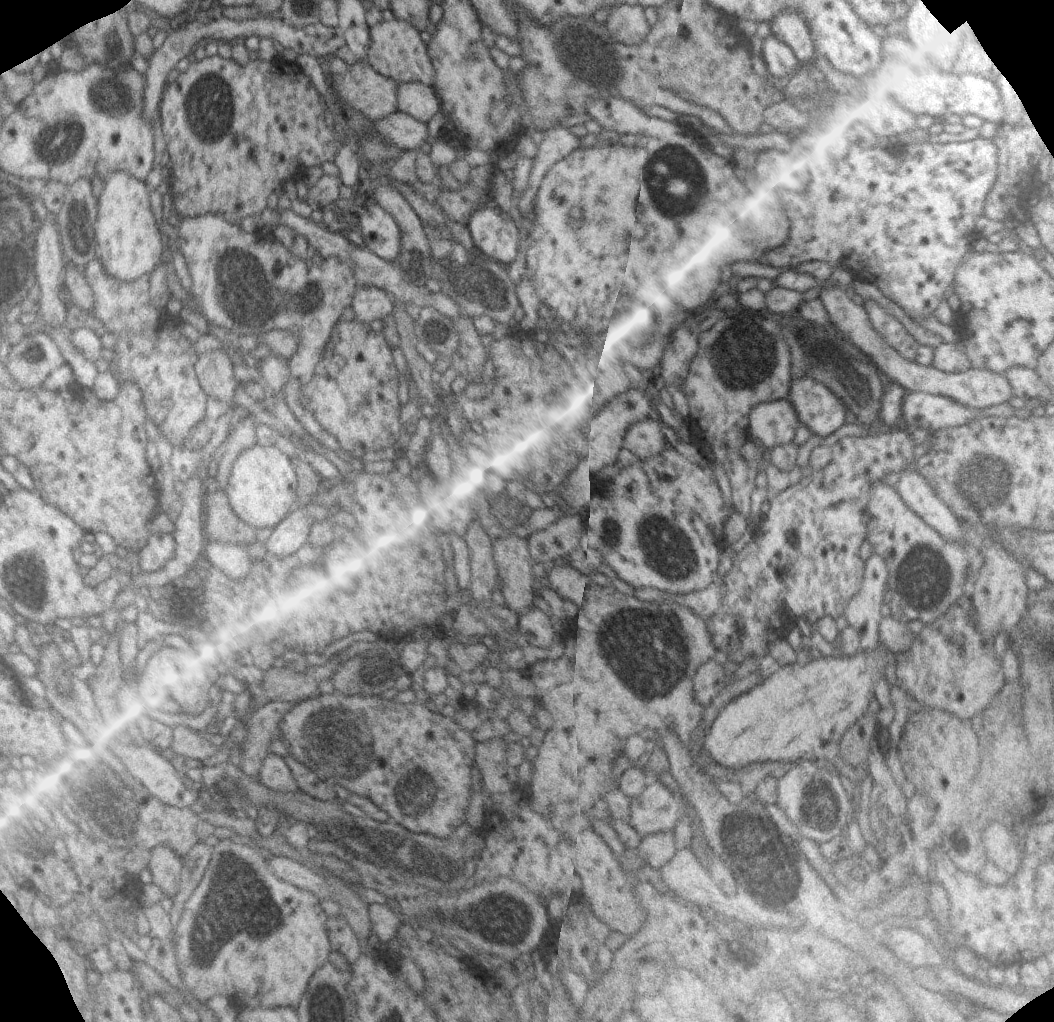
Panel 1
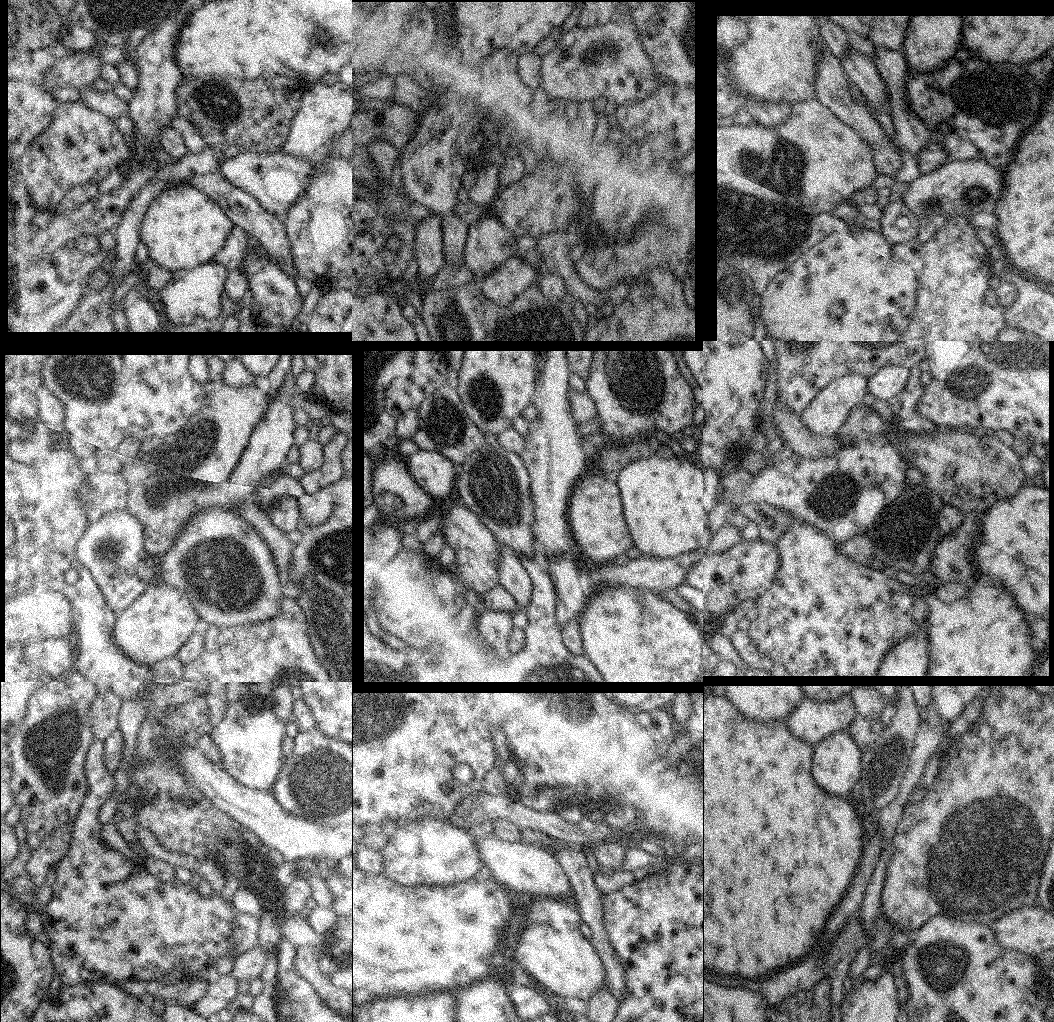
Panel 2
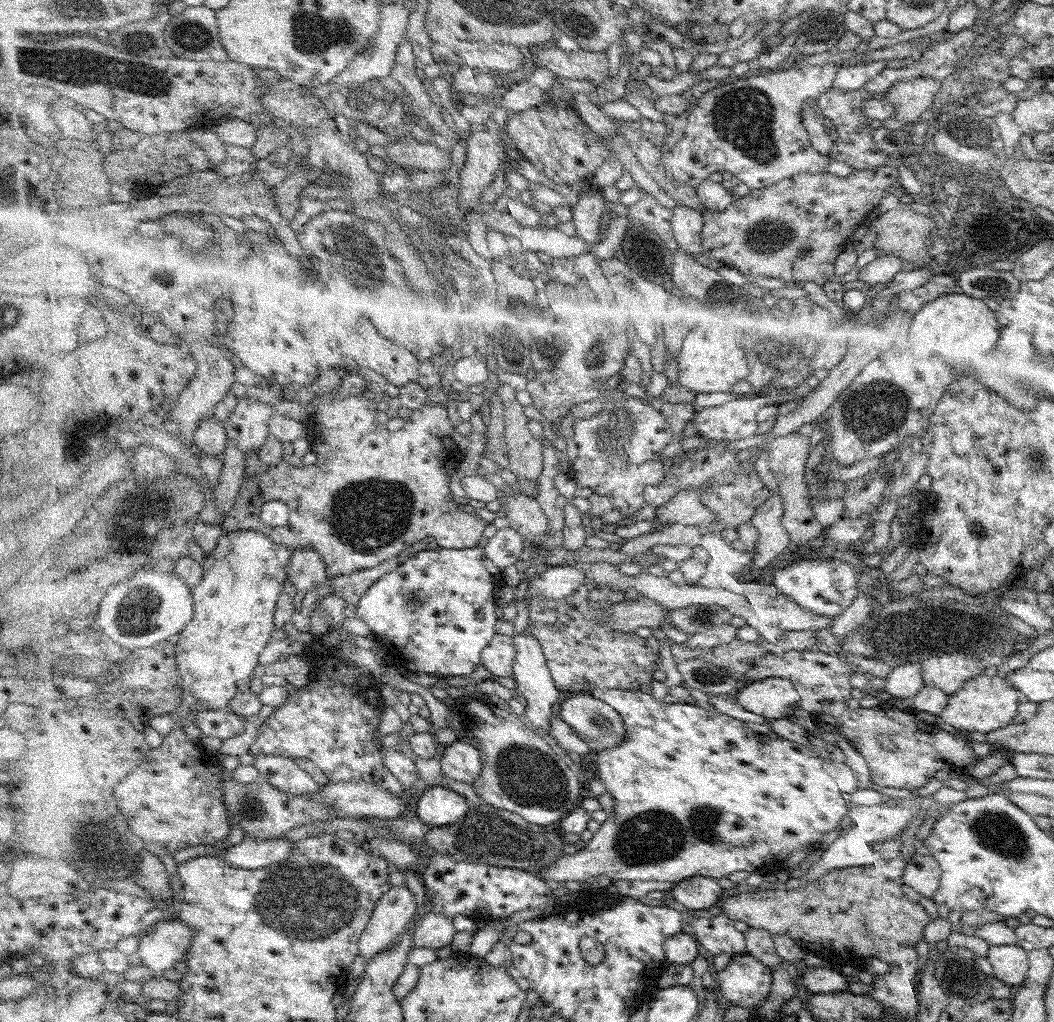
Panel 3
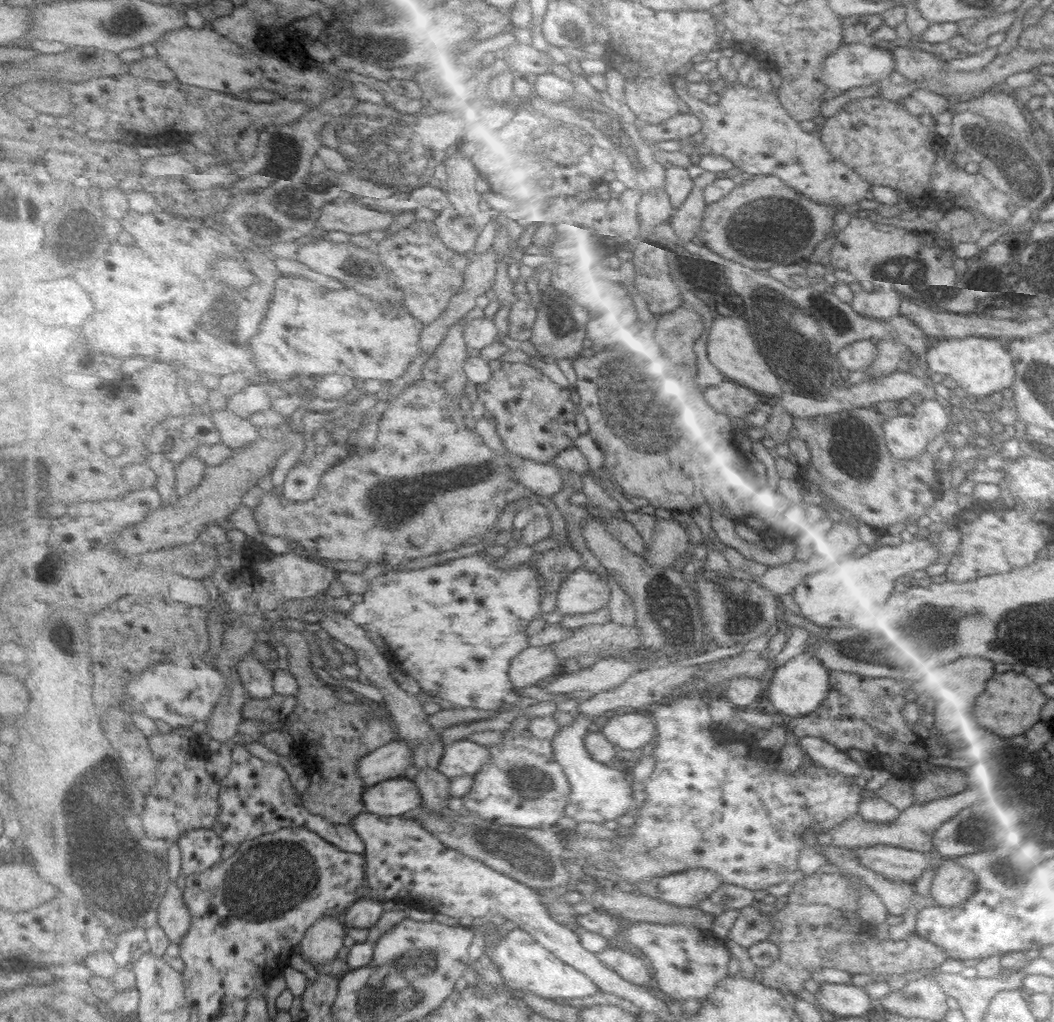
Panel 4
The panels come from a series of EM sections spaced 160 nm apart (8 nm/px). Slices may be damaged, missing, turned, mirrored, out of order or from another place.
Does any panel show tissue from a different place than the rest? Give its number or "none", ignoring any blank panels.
2

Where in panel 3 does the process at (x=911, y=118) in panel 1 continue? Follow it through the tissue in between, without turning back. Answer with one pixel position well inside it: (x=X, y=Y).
(x=673, y=1010)

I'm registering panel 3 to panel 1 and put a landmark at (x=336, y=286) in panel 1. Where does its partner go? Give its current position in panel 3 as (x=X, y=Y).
(x=804, y=515)

